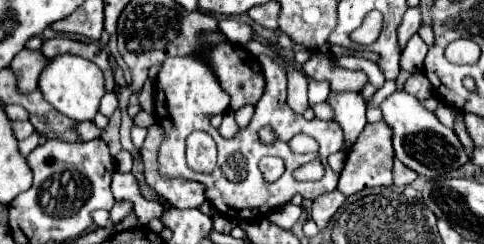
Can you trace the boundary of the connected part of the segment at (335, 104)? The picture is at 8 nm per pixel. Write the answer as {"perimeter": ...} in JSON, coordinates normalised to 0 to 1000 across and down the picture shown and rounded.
{"perimeter":[[[684,377],[676,418],[688,443],[688,500],[696,500],[709,525],[713,590],[721,607],[758,508],[750,402],[733,377]]]}

